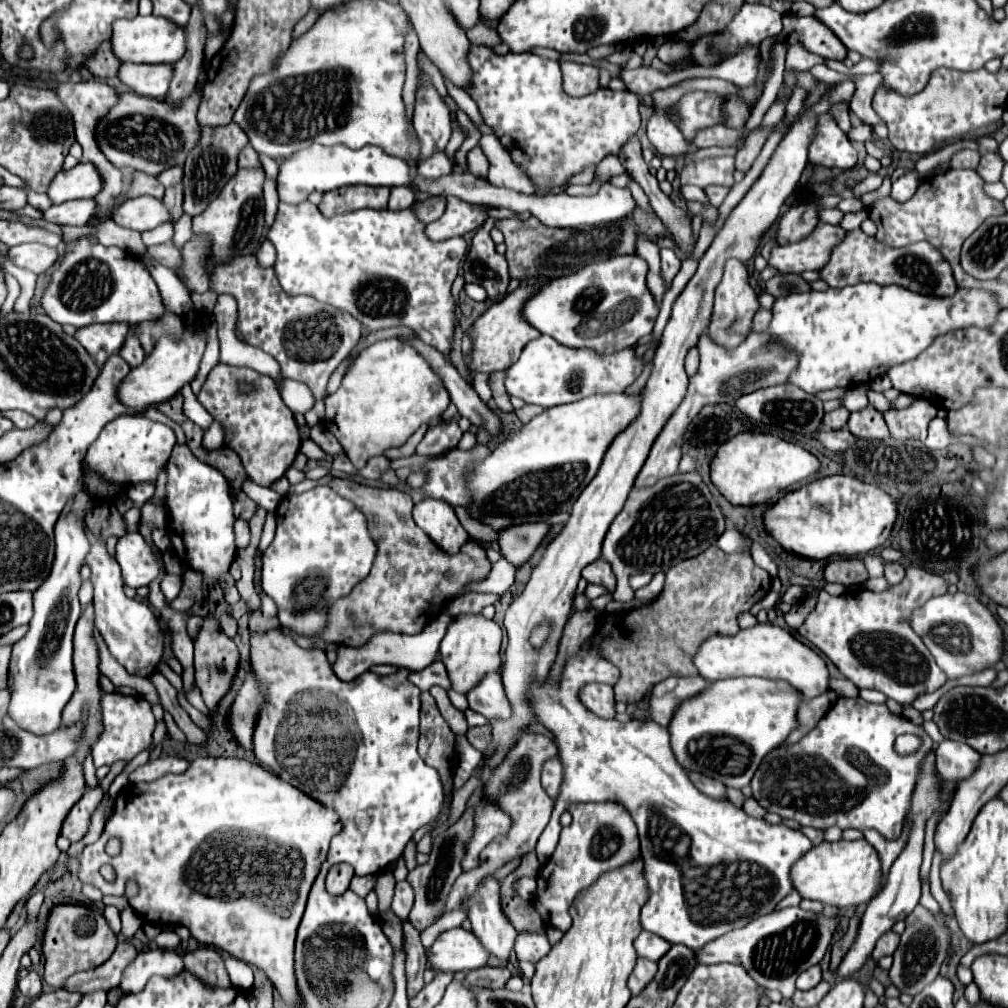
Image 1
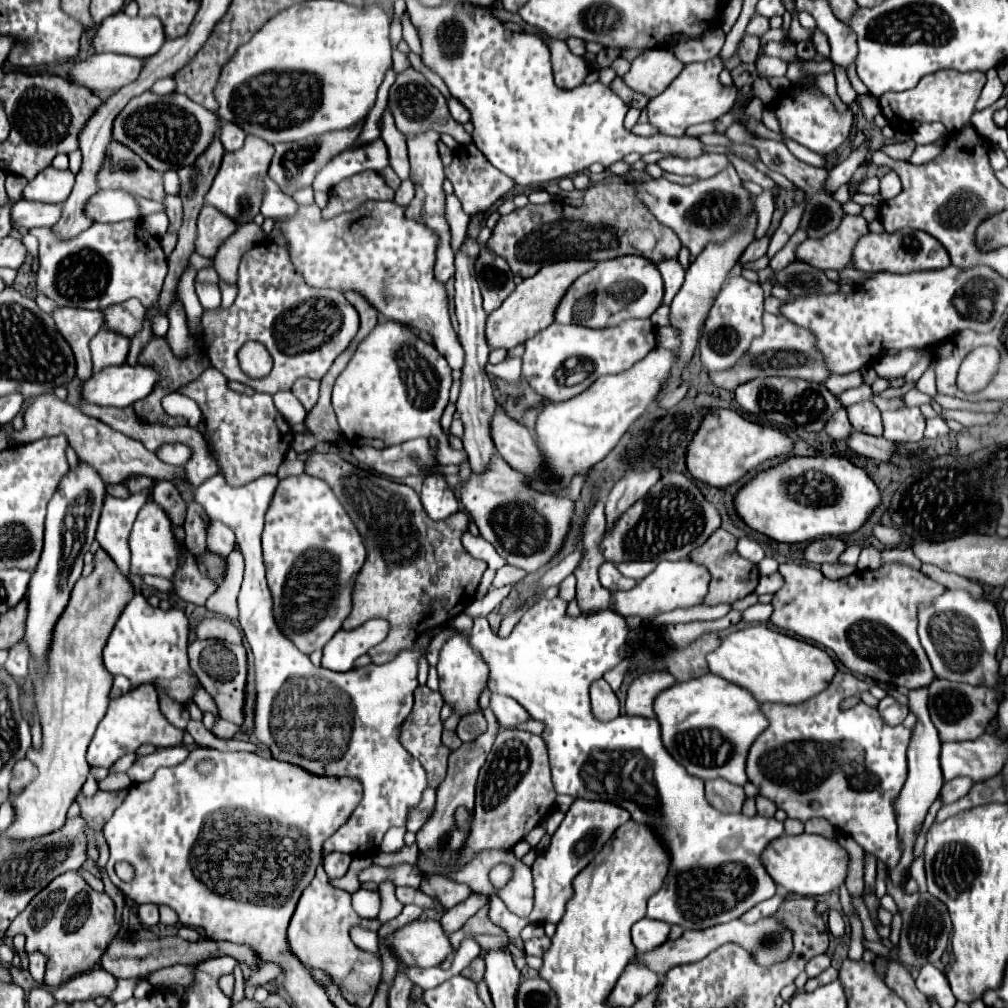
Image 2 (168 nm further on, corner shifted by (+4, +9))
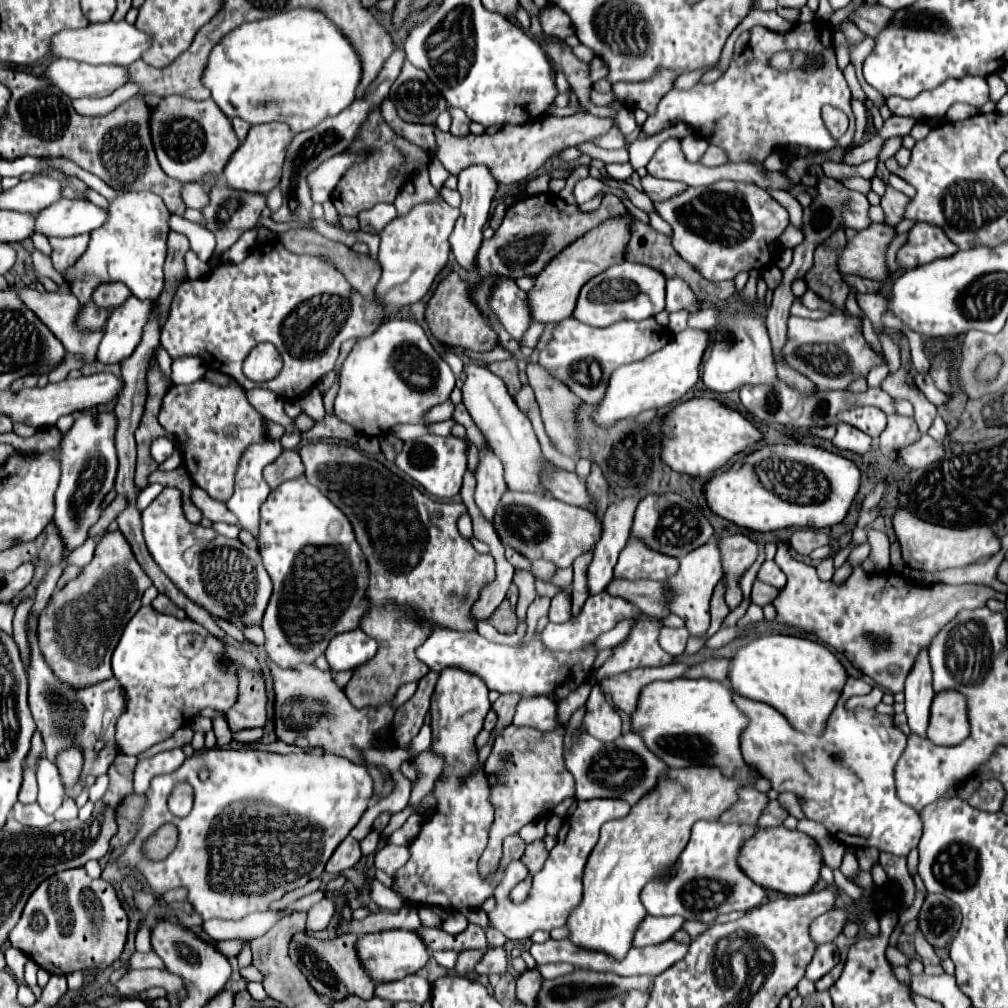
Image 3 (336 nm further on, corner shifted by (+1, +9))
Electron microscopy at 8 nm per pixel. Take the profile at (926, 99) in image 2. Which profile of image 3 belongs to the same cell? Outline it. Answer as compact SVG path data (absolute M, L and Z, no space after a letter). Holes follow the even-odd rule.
M964 76L964 78L948 78L938 88L922 92L912 100L904 100L900 96L888 98L888 108L896 116L910 116L918 122L928 122L932 116L944 118L946 110L956 104L964 102L970 106L980 108L988 102L988 84L982 76Z

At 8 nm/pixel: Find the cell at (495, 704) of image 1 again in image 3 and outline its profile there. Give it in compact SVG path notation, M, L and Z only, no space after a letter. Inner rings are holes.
M522 698L516 706L514 726L530 726L540 732L554 730L556 724L556 704L548 698Z

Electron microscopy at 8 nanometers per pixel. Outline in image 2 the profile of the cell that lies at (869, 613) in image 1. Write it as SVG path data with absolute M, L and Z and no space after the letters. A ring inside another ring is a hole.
M779 564L779 572L785 578L785 584L773 594L771 624L833 650L841 664L857 676L869 676L873 680L891 686L905 686L909 690L929 686L935 680L927 654L919 644L917 610L923 602L931 604L937 596L941 596L947 590L945 586L933 582L921 570L905 564L885 564L879 570L857 570L841 580L827 580L821 570L807 564Z

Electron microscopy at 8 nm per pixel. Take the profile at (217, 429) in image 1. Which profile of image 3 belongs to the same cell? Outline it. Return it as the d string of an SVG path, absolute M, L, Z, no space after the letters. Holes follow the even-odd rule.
M158 438L152 442L152 458L162 464L166 458L172 456L172 442L166 438Z

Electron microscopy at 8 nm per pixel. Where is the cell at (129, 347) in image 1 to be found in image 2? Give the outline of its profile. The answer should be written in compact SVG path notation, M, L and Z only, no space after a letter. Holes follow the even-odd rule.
M129 300L121 302L119 306L103 308L101 312L103 312L103 322L109 330L133 338L133 334L141 330L141 316L145 314L145 308L137 300Z

